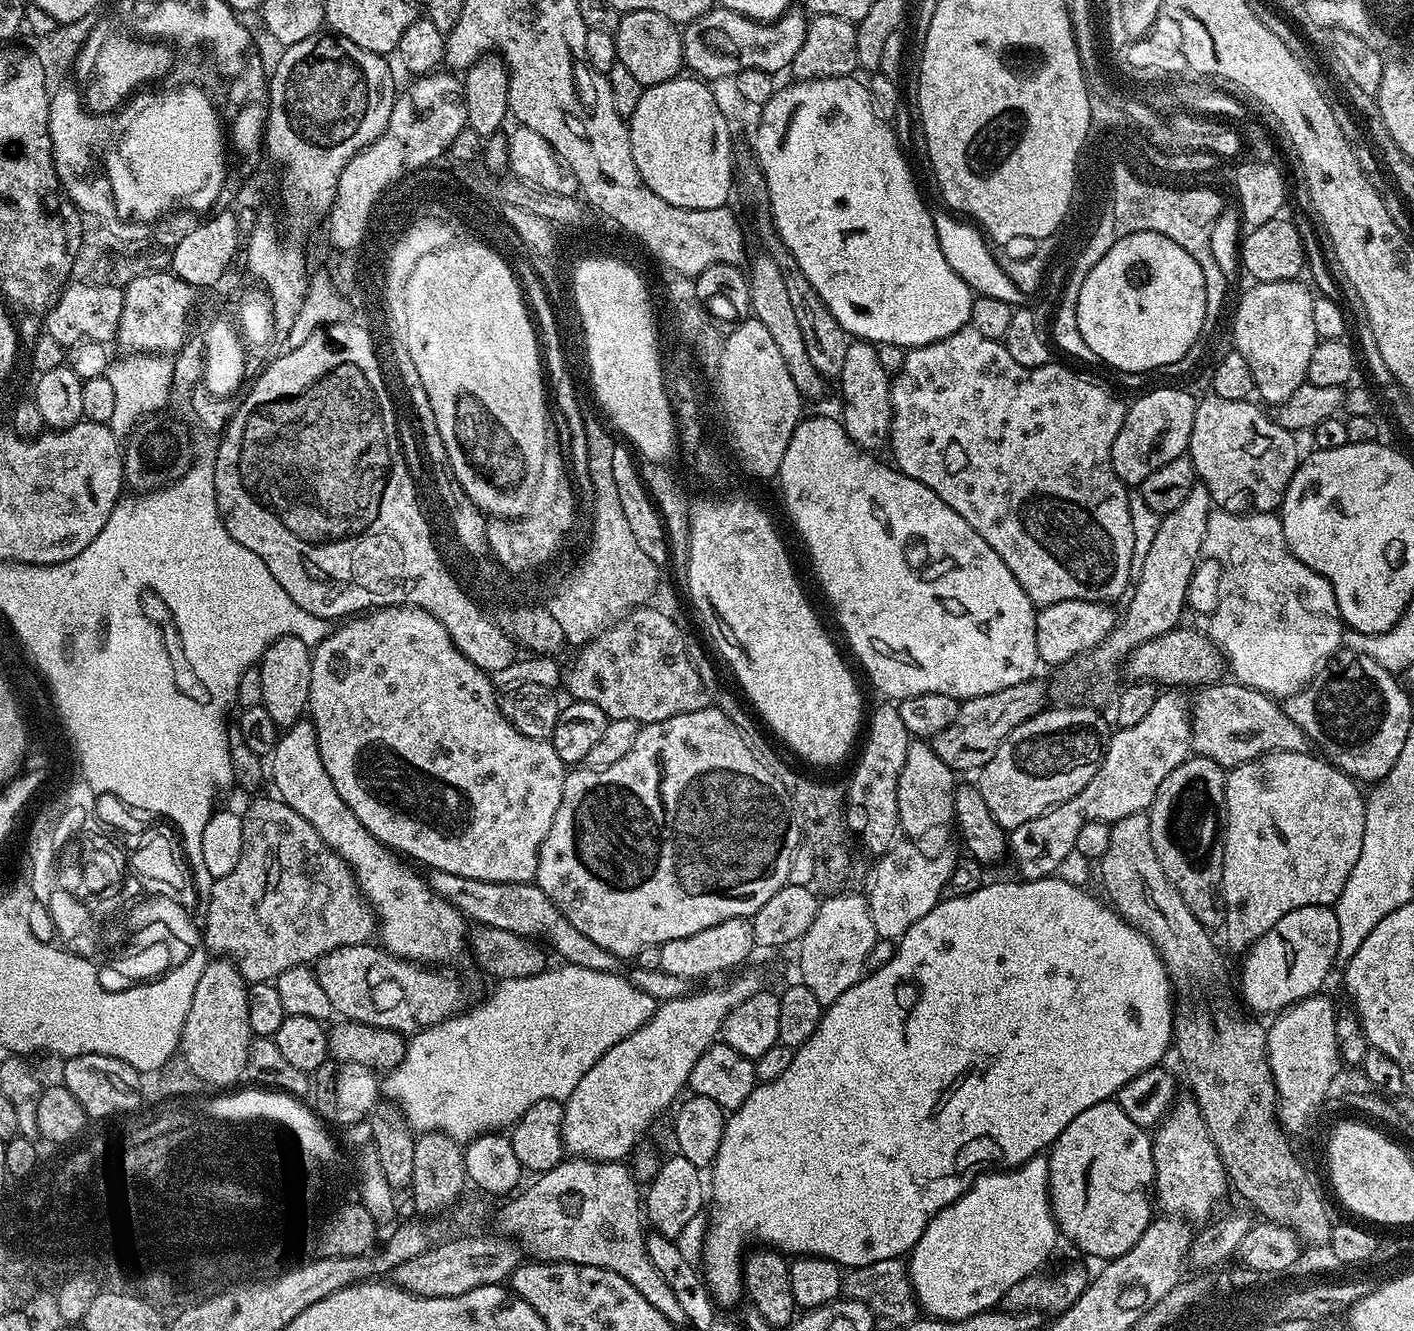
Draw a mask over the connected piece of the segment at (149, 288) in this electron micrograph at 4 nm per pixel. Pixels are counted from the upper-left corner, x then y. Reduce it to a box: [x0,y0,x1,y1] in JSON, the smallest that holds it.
[115,270,198,354]

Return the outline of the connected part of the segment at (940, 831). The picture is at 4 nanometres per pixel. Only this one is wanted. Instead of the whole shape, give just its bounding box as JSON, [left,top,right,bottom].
[898,739,958,856]

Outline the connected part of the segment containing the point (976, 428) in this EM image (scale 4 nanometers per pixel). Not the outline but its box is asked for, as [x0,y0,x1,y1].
[890,326,1134,606]

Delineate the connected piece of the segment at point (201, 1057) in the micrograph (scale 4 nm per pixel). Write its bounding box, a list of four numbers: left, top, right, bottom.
[179,958,254,1090]

